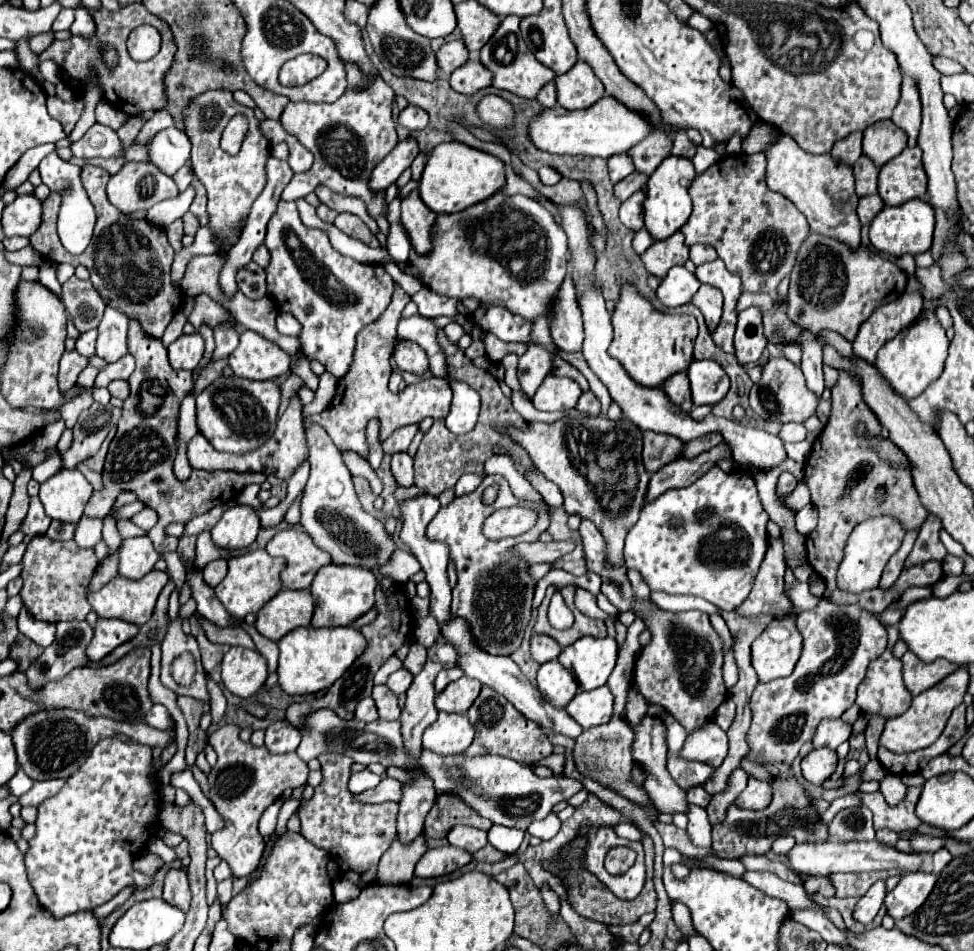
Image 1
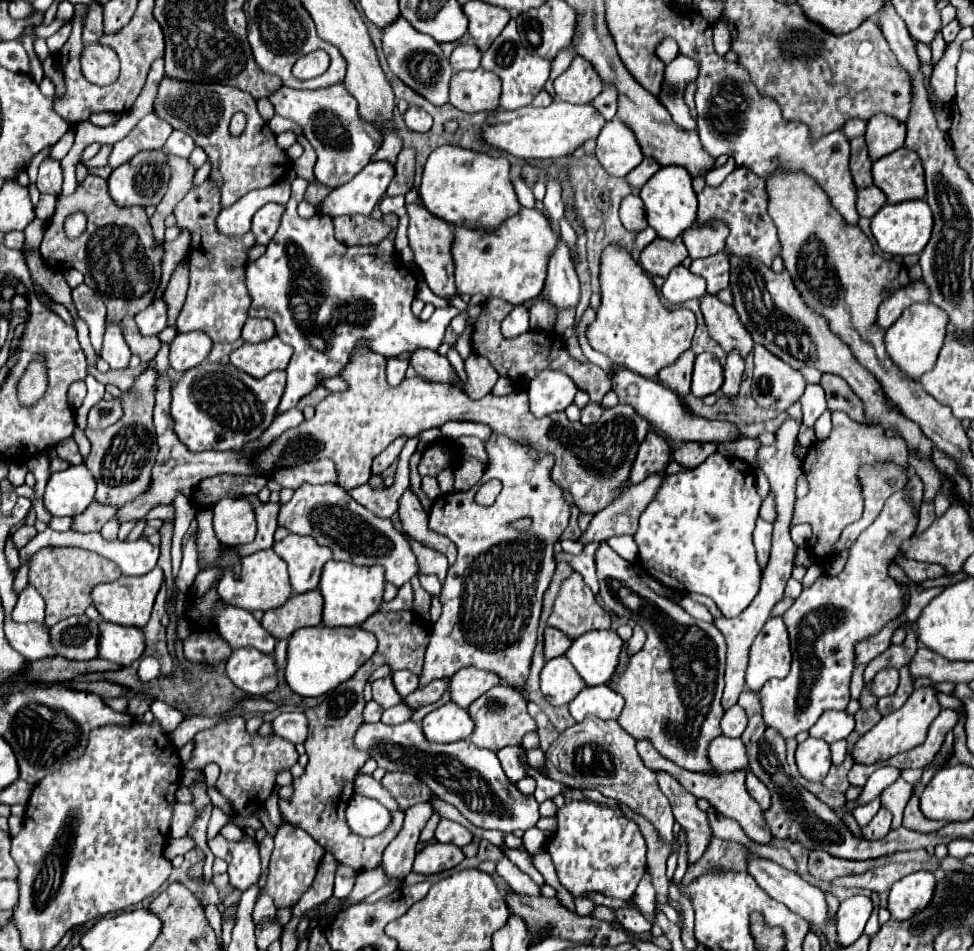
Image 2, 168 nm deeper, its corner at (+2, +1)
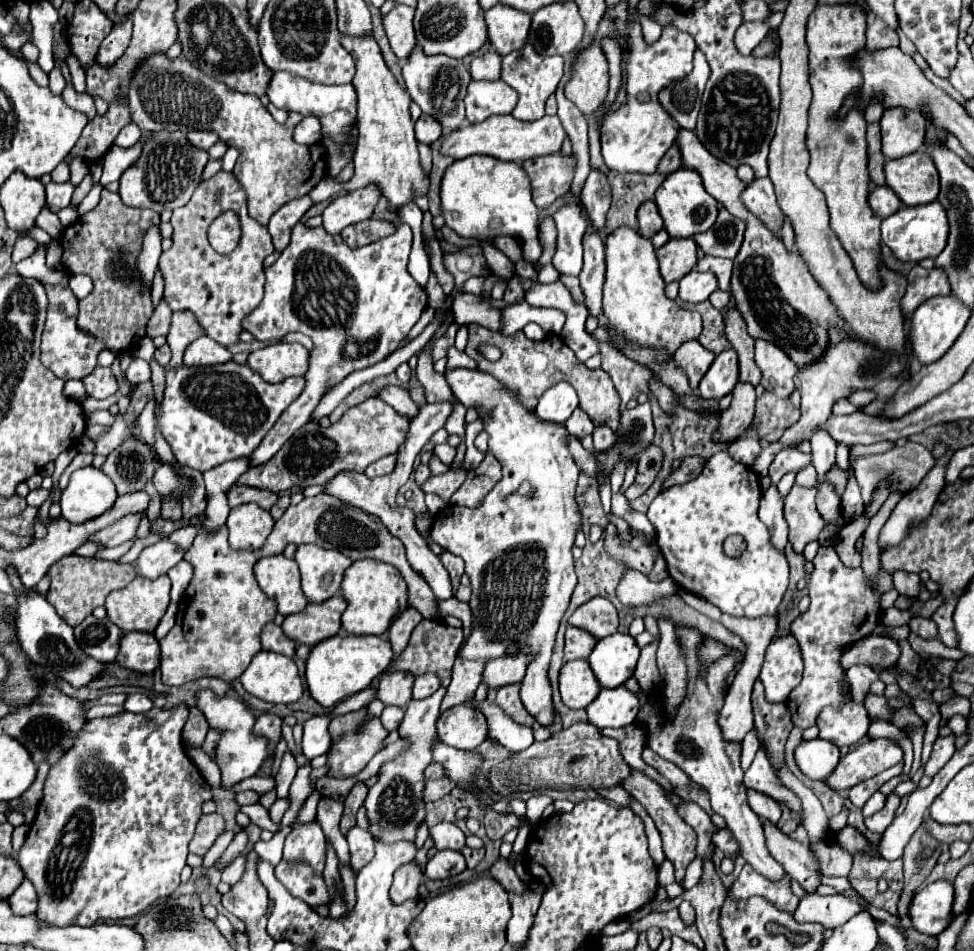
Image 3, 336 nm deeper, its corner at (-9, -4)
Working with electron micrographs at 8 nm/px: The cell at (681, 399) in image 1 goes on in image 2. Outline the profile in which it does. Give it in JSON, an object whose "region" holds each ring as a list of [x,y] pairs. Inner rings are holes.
{"region":[[[693,351],[683,353],[673,365],[663,367],[663,369],[659,371],[659,375],[657,375],[659,381],[661,381],[665,387],[669,387],[671,391],[675,391],[677,395],[681,395],[681,397],[689,395],[689,393],[691,393],[691,391],[689,391],[689,385],[691,385],[693,359],[695,359]]]}

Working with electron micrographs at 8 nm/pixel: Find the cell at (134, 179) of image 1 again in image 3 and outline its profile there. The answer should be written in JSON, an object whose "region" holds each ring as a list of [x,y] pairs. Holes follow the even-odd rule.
{"region":[[[166,130],[156,132],[146,140],[140,158],[122,174],[120,198],[126,206],[150,208],[156,212],[180,208],[192,198],[192,192],[196,190],[208,160],[210,160],[208,152],[194,148],[188,142],[186,134]]]}

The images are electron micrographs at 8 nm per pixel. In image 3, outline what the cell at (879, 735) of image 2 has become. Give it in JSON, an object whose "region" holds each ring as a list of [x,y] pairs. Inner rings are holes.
{"region":[[[876,738],[868,740],[860,746],[856,746],[852,752],[840,758],[838,766],[830,776],[826,776],[826,784],[832,790],[848,790],[880,772],[886,768],[896,766],[902,760],[902,750],[886,740],[886,738]]]}

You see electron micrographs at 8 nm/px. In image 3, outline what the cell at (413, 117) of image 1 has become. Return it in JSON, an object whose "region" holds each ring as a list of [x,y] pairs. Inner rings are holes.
{"region":[[[422,114],[414,126],[414,134],[416,134],[416,140],[418,142],[424,142],[424,144],[432,144],[436,142],[440,136],[442,136],[442,126],[432,118],[432,116],[426,116]]]}

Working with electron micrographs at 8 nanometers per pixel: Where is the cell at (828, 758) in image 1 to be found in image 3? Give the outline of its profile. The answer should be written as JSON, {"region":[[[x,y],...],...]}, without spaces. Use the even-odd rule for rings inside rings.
{"region":[[[822,738],[802,740],[794,750],[794,758],[804,776],[824,780],[836,768],[840,760],[840,750],[836,744]]]}

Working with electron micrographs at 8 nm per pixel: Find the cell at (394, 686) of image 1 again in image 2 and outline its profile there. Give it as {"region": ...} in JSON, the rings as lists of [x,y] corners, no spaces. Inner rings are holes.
{"region":[[[393,671],[393,683],[401,697],[407,697],[411,691],[417,689],[417,679],[411,671]]]}

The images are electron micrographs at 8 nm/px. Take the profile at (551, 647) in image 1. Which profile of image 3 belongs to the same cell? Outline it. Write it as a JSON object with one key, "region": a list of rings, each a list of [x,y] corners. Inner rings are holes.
{"region":[[[568,626],[566,630],[566,648],[564,648],[564,660],[576,660],[576,658],[588,658],[594,650],[598,638],[590,636],[590,632],[582,628]]]}

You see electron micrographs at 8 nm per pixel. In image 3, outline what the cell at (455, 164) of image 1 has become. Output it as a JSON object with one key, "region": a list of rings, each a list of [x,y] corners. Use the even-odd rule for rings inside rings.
{"region":[[[468,156],[456,160],[452,166],[446,168],[440,196],[442,196],[444,222],[460,236],[482,238],[480,246],[484,250],[490,270],[496,276],[512,278],[516,274],[516,268],[498,248],[492,246],[492,242],[486,242],[488,236],[514,236],[514,234],[522,236],[524,260],[530,264],[538,262],[542,254],[542,246],[538,242],[538,226],[536,226],[538,208],[532,200],[530,178],[520,164],[500,162],[492,156]]]}

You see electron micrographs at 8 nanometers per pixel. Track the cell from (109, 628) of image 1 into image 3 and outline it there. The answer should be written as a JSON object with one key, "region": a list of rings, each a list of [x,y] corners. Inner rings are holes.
{"region":[[[148,632],[124,634],[116,664],[130,668],[134,672],[144,672],[144,674],[154,672],[160,666],[160,644],[154,638],[154,634]]]}

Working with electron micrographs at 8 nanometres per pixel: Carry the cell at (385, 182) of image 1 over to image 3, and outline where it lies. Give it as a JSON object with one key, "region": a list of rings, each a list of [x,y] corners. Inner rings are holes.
{"region":[[[370,184],[366,188],[352,190],[340,198],[332,200],[322,212],[324,230],[328,234],[340,234],[346,226],[370,218],[378,198],[380,198],[378,188],[374,184]]]}

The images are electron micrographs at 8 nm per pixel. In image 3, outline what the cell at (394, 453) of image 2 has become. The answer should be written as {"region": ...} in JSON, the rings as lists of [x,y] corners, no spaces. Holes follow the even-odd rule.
{"region":[[[390,454],[390,456],[384,456],[382,460],[370,464],[370,466],[364,470],[364,474],[370,476],[370,478],[386,476],[386,474],[390,474],[390,472],[394,470],[394,464],[396,464],[396,454]]]}

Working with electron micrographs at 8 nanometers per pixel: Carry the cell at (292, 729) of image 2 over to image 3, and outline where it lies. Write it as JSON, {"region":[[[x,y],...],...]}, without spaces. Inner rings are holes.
{"region":[[[312,716],[304,722],[304,738],[302,738],[302,752],[308,760],[322,756],[330,750],[330,732],[328,732],[330,720],[326,716]]]}

